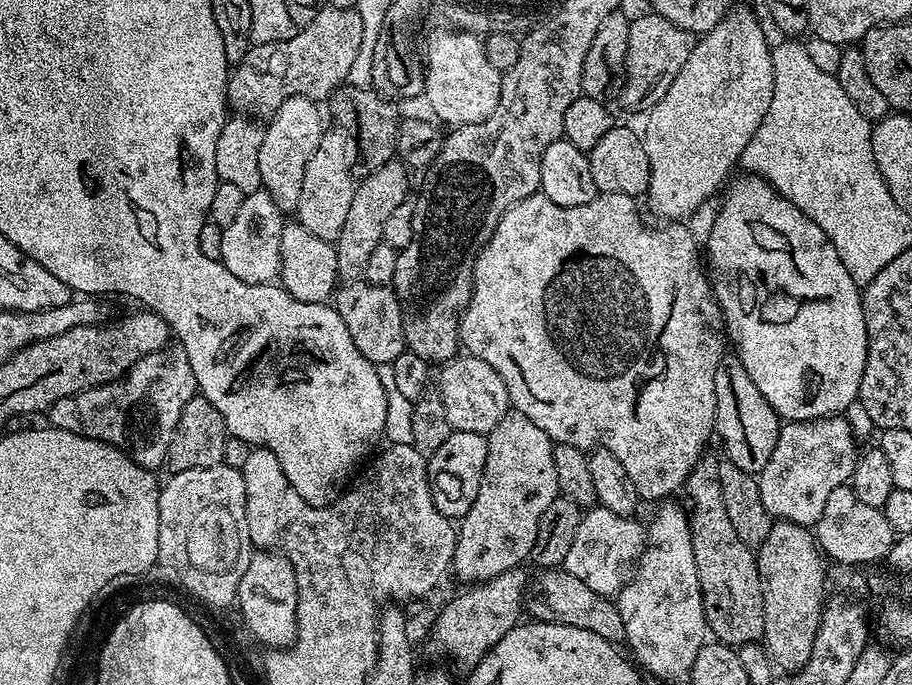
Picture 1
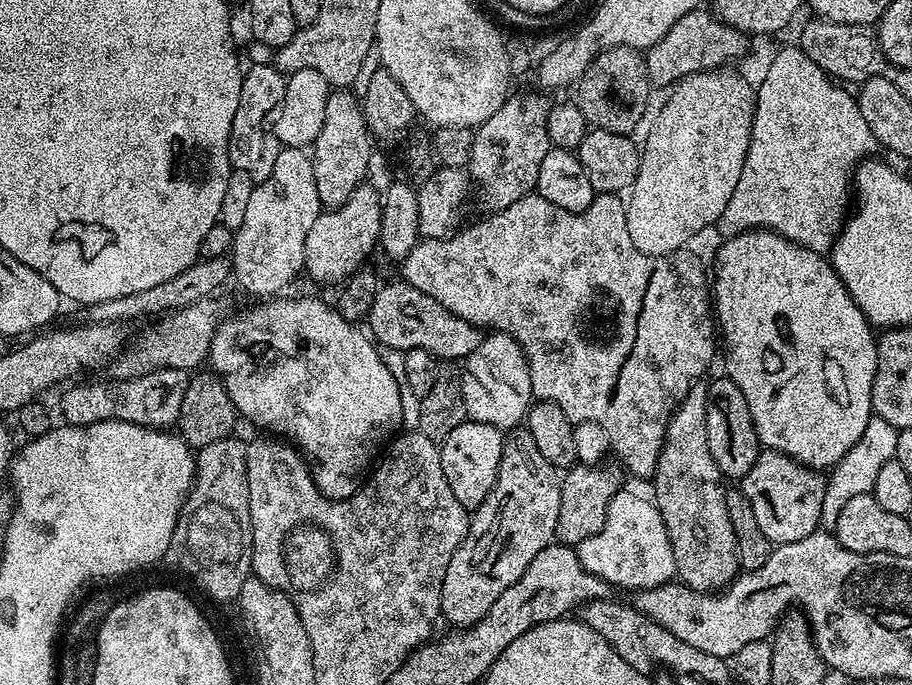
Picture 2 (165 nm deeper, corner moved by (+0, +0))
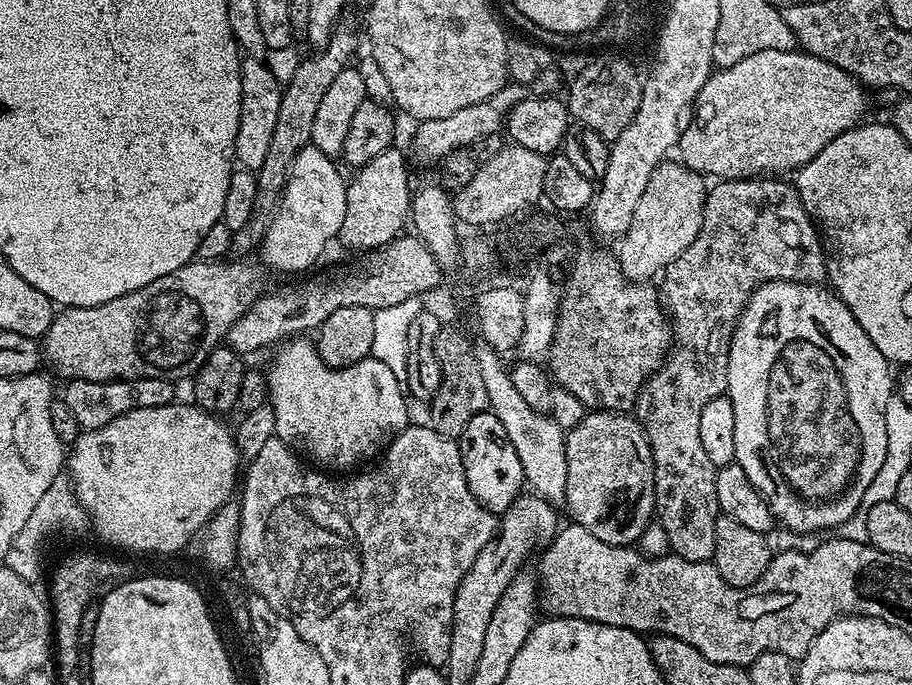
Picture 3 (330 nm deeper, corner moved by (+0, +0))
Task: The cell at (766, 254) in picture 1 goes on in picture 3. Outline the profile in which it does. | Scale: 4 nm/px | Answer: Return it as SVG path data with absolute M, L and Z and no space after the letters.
M768 280L764 284L759 284L752 292L751 298L746 302L746 306L736 323L734 334L730 338L728 390L726 394L734 406L734 454L736 455L734 462L738 466L742 466L748 481L756 487L760 497L768 503L768 508L773 517L779 523L781 520L792 532L820 532L823 528L839 529L842 522L846 522L851 516L857 515L861 511L862 494L866 494L870 482L874 482L874 474L878 474L878 470L882 470L882 462L886 462L886 442L888 439L886 438L886 418L884 415L886 414L886 402L894 395L894 372L893 376L891 372L893 369L890 367L890 361L878 350L878 346L874 346L874 342L870 342L870 334L866 334L866 330L862 330L862 326L858 326L858 318L854 318L854 314L850 314L850 310L840 301L840 297L836 295L835 291L825 288L820 284L803 284L802 282L786 282L785 280Z

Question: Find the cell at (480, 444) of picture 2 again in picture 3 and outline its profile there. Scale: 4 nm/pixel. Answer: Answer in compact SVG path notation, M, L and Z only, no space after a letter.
M490 410L474 414L466 430L462 430L458 443L462 454L462 470L466 470L466 486L470 486L470 494L474 494L474 498L478 498L486 510L502 514L522 494L526 484L522 462L518 462L514 442L510 442L510 434L506 434L506 426L502 426L502 422L498 422Z

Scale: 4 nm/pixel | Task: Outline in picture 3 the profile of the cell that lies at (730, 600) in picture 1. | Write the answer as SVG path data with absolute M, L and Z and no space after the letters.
M753 178L750 180L720 180L719 182L707 189L704 197L704 213L702 214L702 226L698 230L698 238L674 258L668 267L662 273L664 281L658 284L658 291L664 306L665 312L672 326L672 347L668 349L668 355L665 356L663 364L659 370L651 376L647 382L640 388L640 395L637 396L634 405L634 415L639 420L640 425L644 428L646 438L650 442L650 454L652 455L652 465L654 466L654 490L656 491L656 507L654 516L662 529L666 532L668 547L675 555L681 556L683 560L690 562L702 562L703 560L711 561L714 554L714 526L716 517L721 515L716 497L716 468L710 462L706 455L706 449L702 447L702 437L700 435L700 423L702 419L702 409L710 398L718 398L725 395L728 390L728 355L730 354L730 338L736 329L738 318L746 306L746 302L752 296L752 292L768 280L785 280L786 282L802 282L803 284L820 284L826 276L826 248L822 243L822 237L807 210L802 206L800 195L797 194L795 187L788 184L784 178Z

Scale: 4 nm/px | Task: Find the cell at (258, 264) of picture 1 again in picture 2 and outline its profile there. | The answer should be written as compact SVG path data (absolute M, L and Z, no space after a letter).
M283 147L278 159L274 162L274 169L268 178L257 183L254 193L250 194L249 204L242 226L235 229L232 240L233 279L250 294L260 296L256 298L270 298L279 295L298 273L303 271L306 234L310 226L314 226L314 218L318 218L322 205L318 198L318 186L314 183L314 166L311 155L300 148Z

